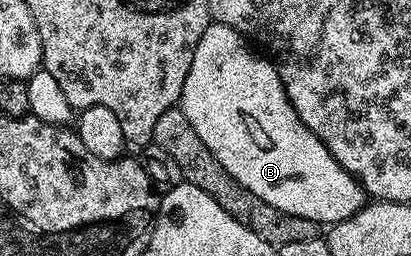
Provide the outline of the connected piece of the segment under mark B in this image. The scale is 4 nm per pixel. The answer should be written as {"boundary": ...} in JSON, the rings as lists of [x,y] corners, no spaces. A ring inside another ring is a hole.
{"boundary":[[[215,22],[209,23],[208,29],[202,34],[202,38],[194,50],[194,62],[190,62],[190,74],[186,74],[186,82],[182,86],[182,94],[180,95],[178,106],[186,114],[186,122],[190,122],[190,126],[194,126],[194,131],[198,134],[198,138],[202,138],[202,142],[206,142],[206,150],[210,150],[210,154],[214,154],[214,158],[218,158],[218,162],[222,162],[222,166],[226,166],[230,178],[242,182],[242,186],[246,186],[246,190],[250,190],[250,194],[258,194],[258,198],[264,199],[265,202],[270,202],[270,206],[278,206],[278,210],[286,210],[286,214],[298,214],[298,218],[310,218],[315,224],[321,226],[331,226],[350,218],[366,203],[364,187],[337,162],[334,154],[330,154],[330,150],[326,150],[324,141],[319,140],[304,125],[302,118],[298,118],[298,114],[282,86],[275,63],[267,55],[264,55],[265,57],[259,56],[258,53],[251,52],[248,47],[250,47],[249,41],[230,26]]]}

